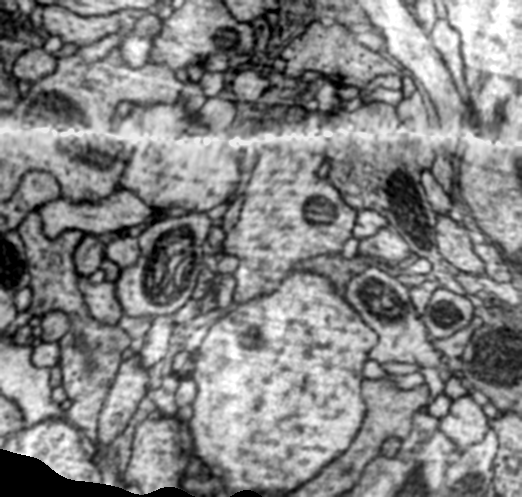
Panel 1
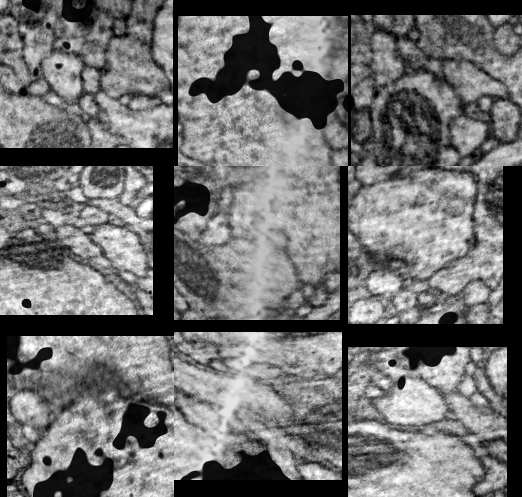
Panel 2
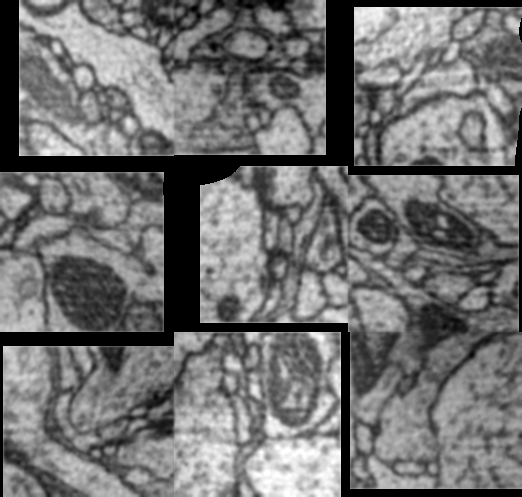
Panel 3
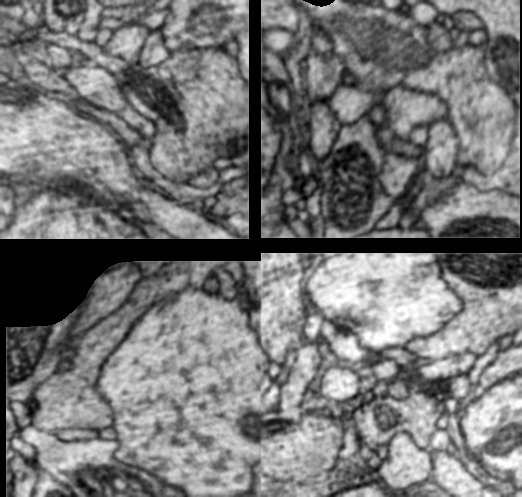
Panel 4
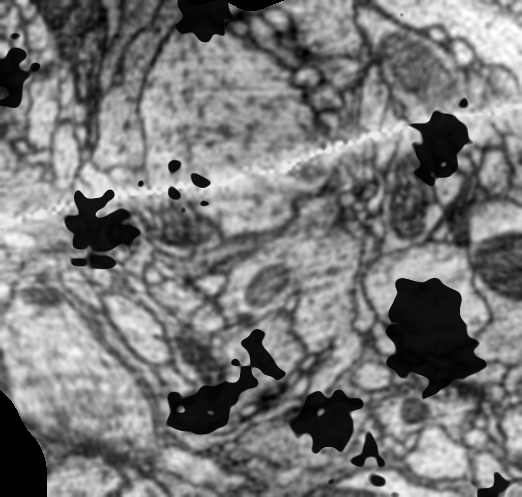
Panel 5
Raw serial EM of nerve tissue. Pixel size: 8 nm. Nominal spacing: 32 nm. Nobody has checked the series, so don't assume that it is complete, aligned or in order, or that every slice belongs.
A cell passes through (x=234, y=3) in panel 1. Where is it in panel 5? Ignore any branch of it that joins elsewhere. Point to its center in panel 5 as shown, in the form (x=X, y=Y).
(x=437, y=457)

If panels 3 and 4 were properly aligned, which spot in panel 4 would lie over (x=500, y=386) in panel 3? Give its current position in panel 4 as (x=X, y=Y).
(x=170, y=354)

